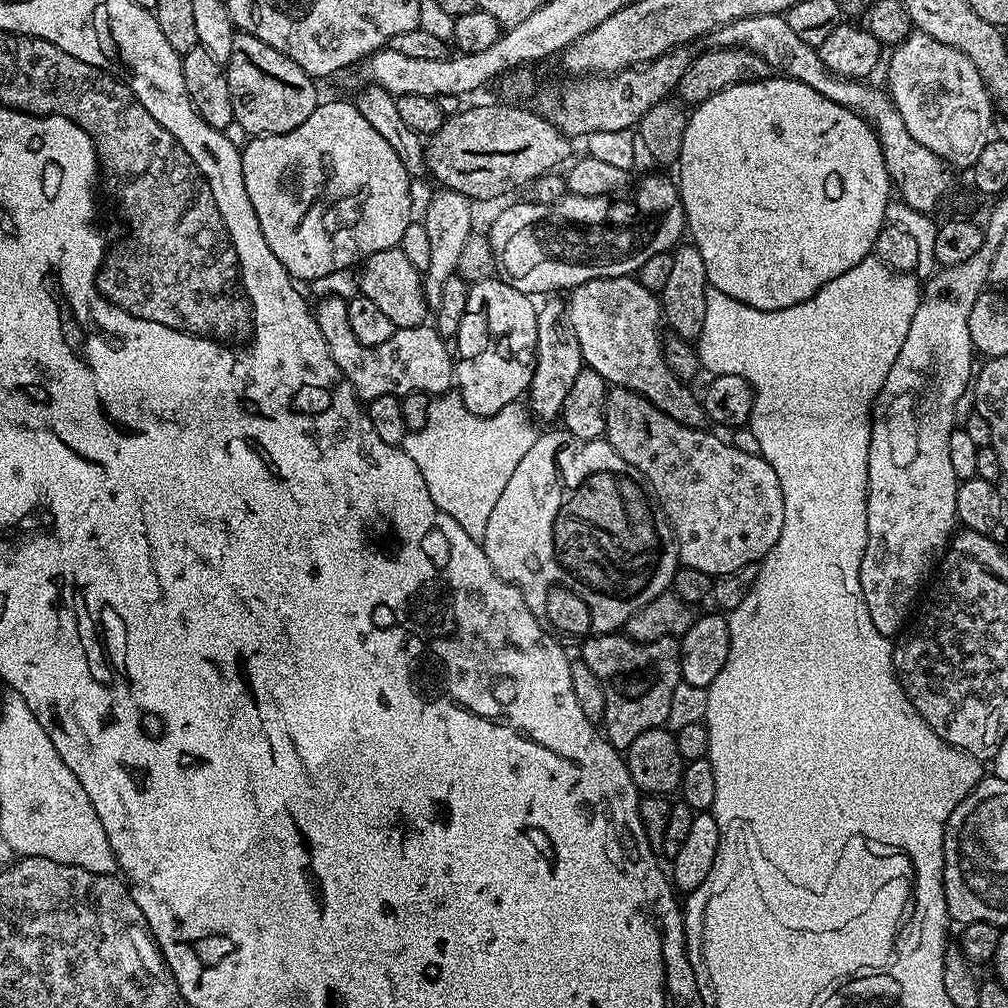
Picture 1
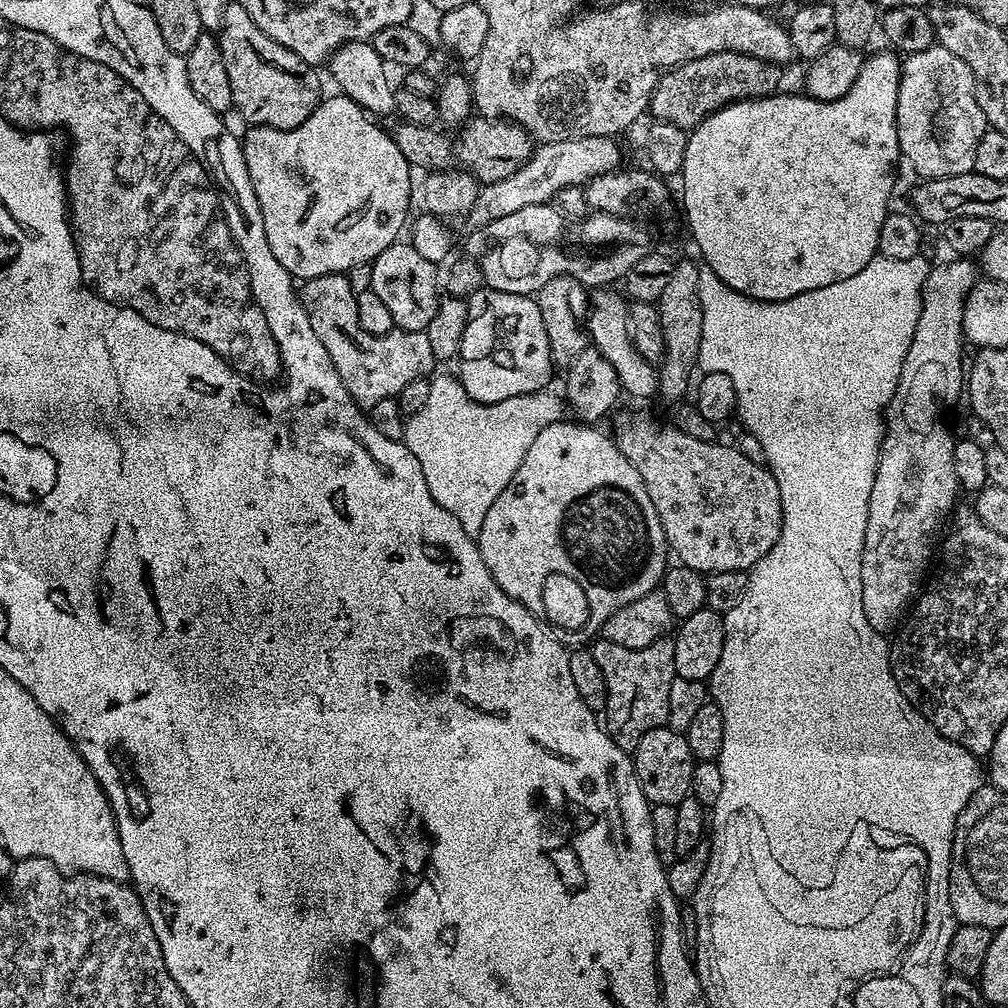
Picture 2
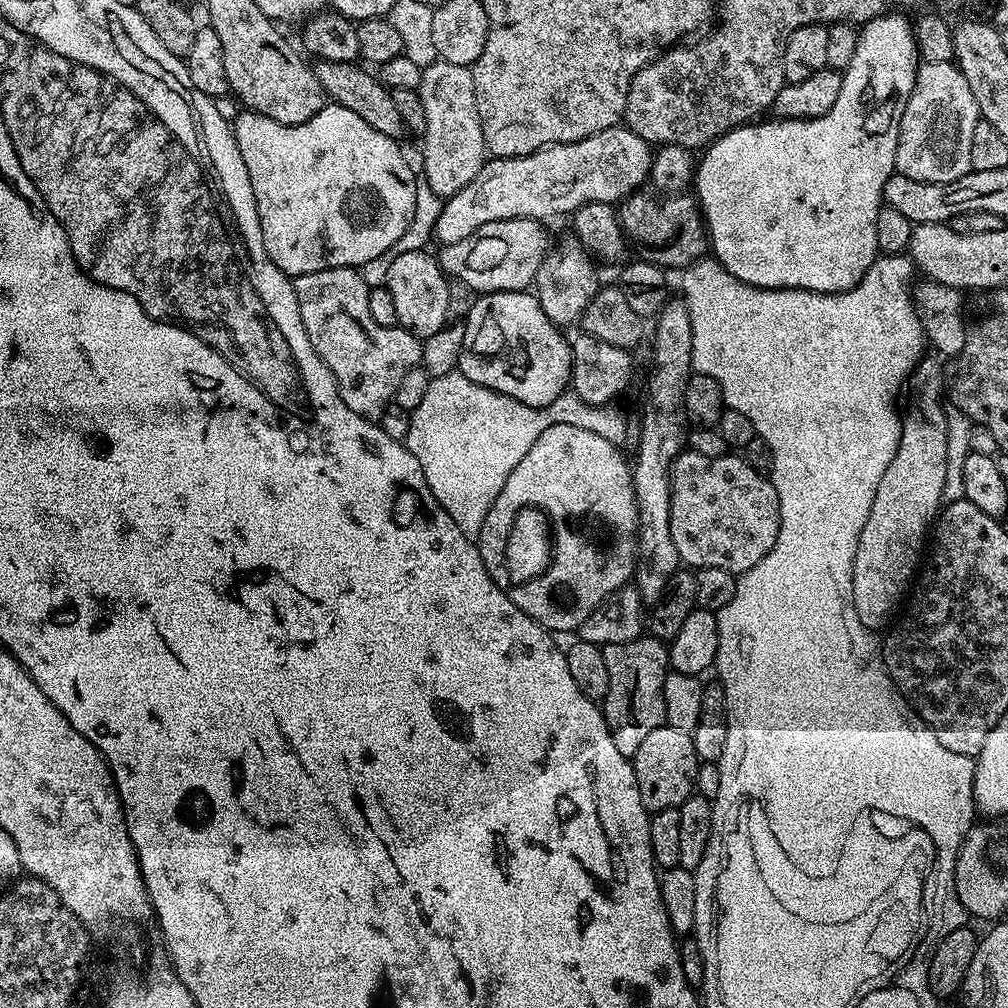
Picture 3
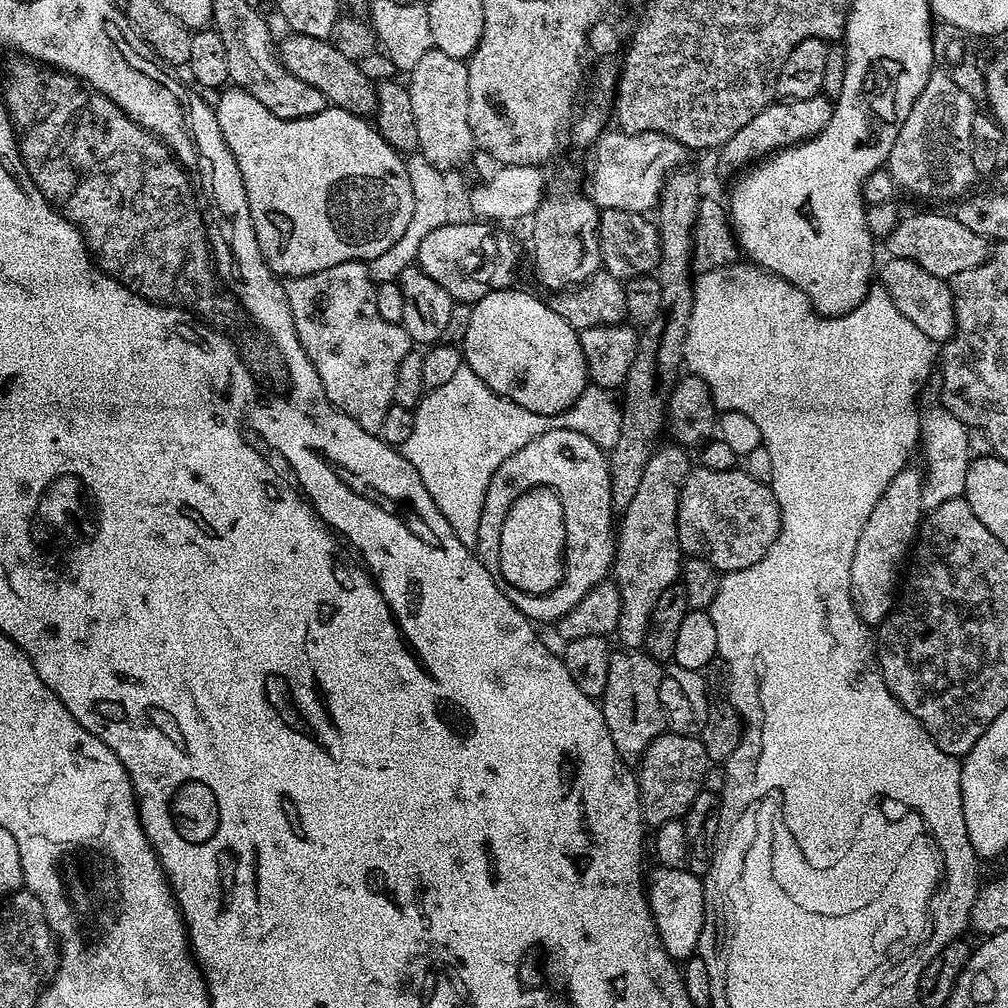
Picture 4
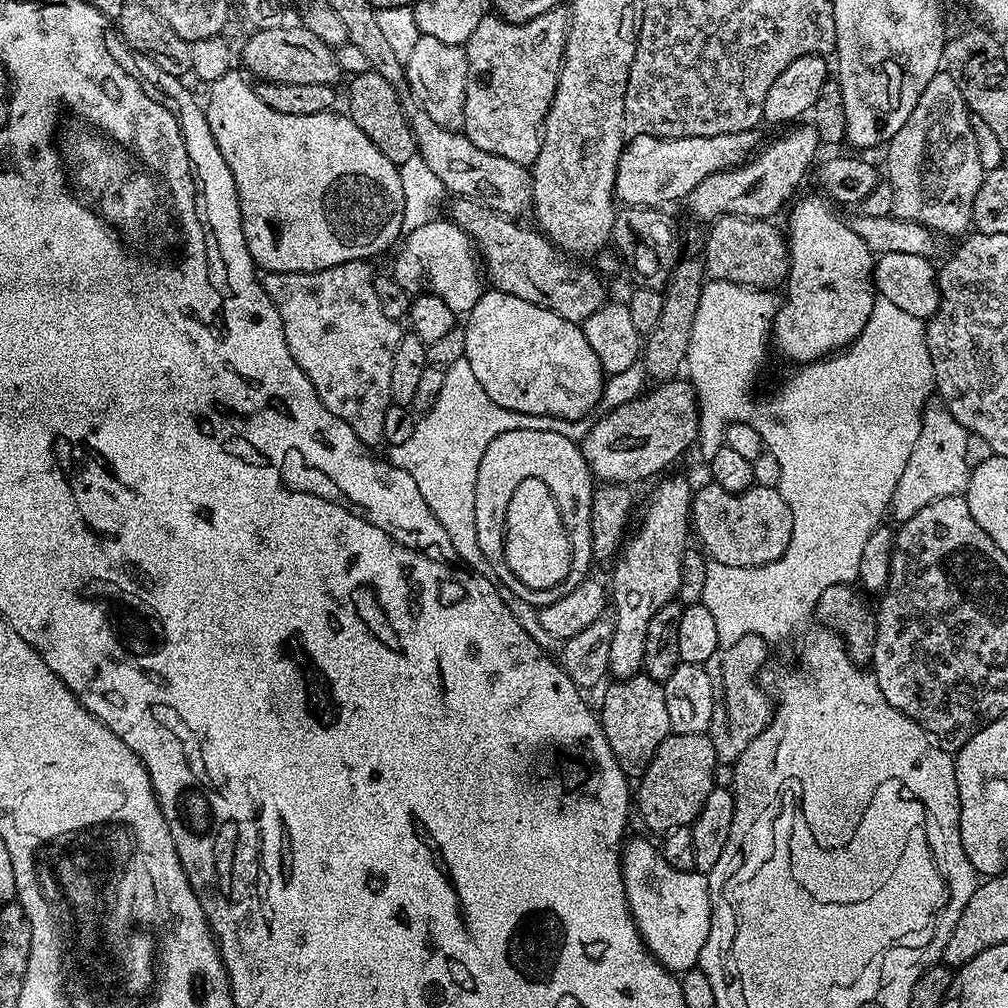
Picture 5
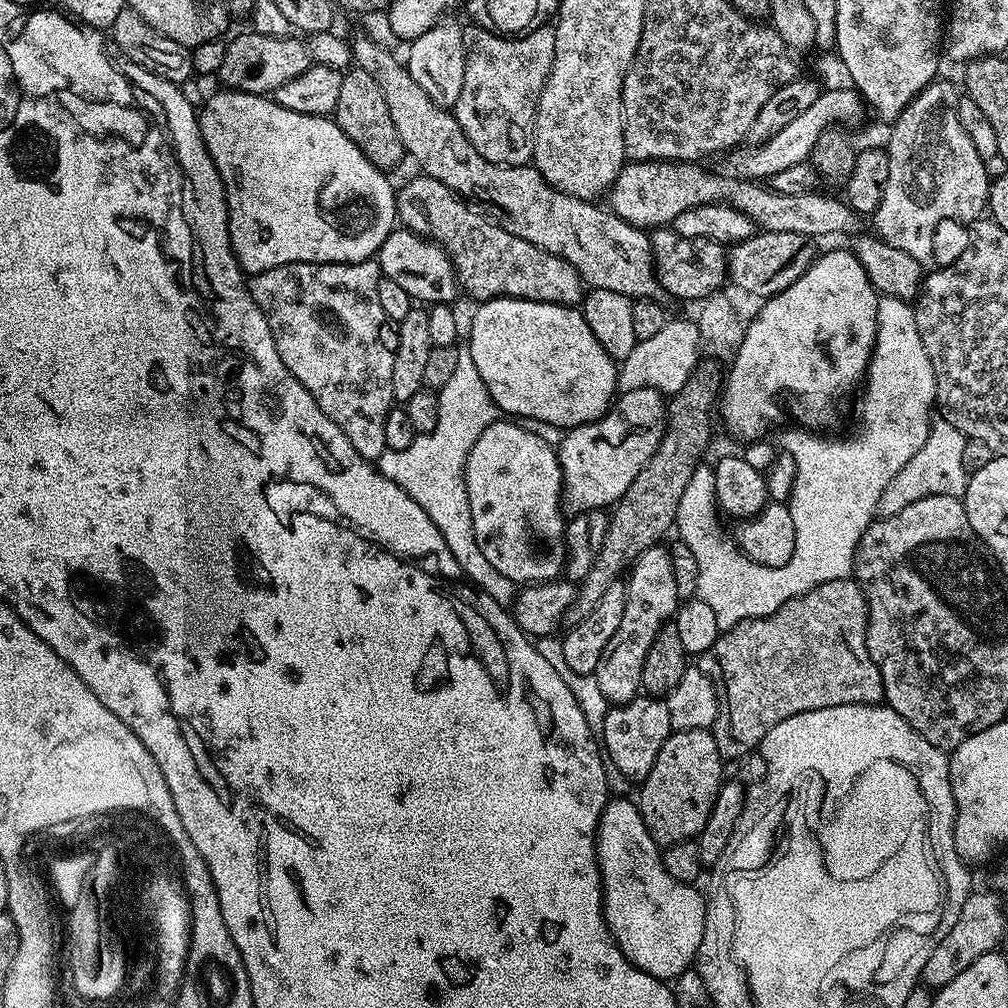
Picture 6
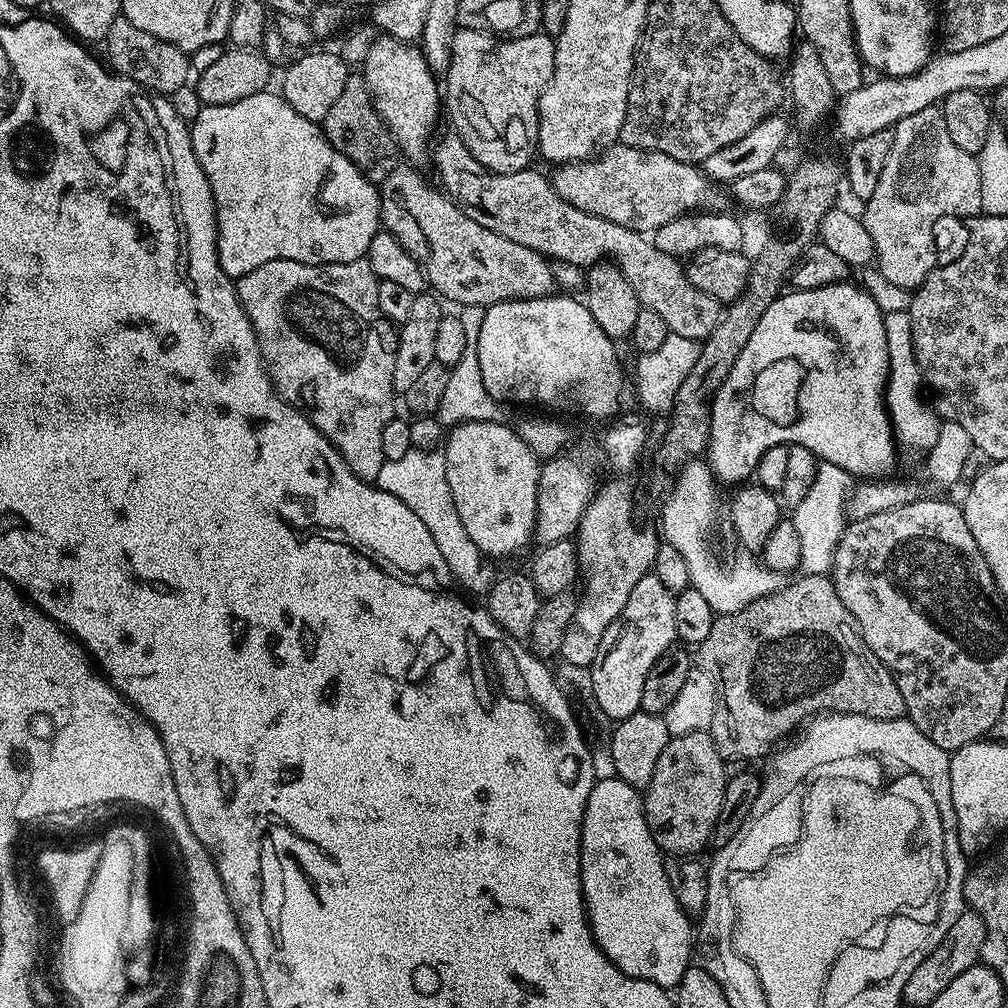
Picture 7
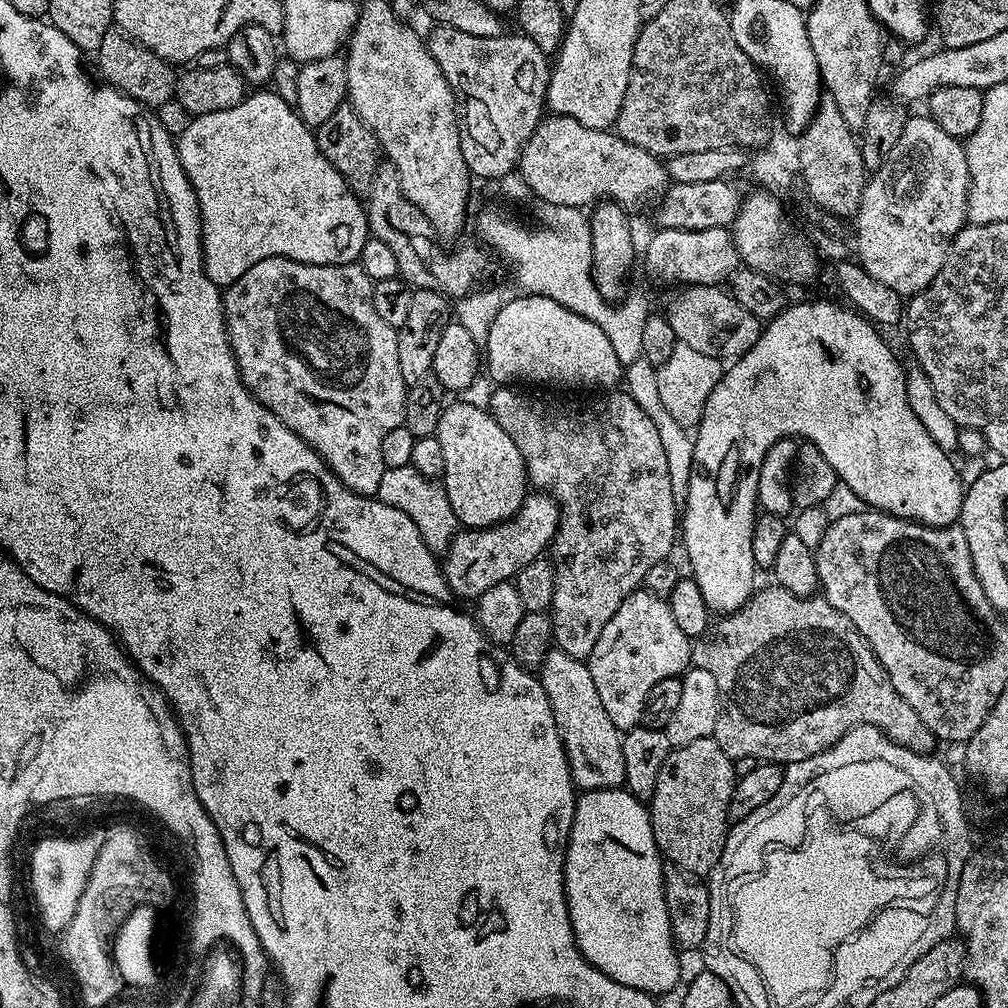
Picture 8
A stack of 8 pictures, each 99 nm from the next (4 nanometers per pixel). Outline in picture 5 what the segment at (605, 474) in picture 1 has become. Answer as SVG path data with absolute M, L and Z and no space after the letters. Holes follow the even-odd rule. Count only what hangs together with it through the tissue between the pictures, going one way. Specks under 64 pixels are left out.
M506 430L486 446L482 462L478 462L478 482L474 486L474 522L478 533L478 546L486 554L486 562L492 567L491 575L527 604L535 604L537 609L546 607L562 595L560 588L534 590L518 578L506 566L506 510L518 482L526 478L542 478L554 494L566 526L566 538L570 538L570 554L573 561L588 560L594 556L592 534L592 501L594 499L594 477L588 469L583 447L577 441L550 430Z

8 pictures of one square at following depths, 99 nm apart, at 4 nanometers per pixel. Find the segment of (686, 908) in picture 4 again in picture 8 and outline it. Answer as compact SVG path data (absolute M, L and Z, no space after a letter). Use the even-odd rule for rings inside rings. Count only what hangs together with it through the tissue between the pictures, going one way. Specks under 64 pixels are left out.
M623 787L581 791L577 795L574 822L568 835L568 849L564 855L564 893L568 903L568 917L572 923L572 933L576 939L576 948L586 958L586 962L590 962L590 966L602 970L602 974L606 974L606 978L614 978L614 982L622 982L622 986L642 990L657 998L663 997L663 992L670 991L680 980L680 960L676 957L677 949L674 947L670 930L670 914L666 910L666 898L664 897L665 867L665 861L660 855L660 848L654 842L652 814L646 807L645 801L634 798Z

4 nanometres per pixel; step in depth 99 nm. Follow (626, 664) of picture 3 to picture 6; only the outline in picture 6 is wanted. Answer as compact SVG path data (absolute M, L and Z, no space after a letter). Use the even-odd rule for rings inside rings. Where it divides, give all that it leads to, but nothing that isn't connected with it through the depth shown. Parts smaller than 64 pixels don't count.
M638 694L624 704L609 707L602 733L602 748L607 763L622 770L629 782L643 782L650 770L654 770L658 750L662 750L673 731L667 699Z

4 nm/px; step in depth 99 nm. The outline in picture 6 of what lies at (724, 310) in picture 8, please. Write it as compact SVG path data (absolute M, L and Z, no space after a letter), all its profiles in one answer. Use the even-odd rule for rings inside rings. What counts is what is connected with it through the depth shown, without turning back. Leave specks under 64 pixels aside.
M367 34L353 39L351 46L355 67L366 70L378 82L405 153L423 175L442 182L458 196L479 206L502 230L570 262L589 289L610 290L631 300L654 298L661 293L655 277L651 237L643 229L626 223L607 207L599 208L599 203L579 200L552 188L534 166L495 164L482 158L455 115L438 106L410 78L405 61L401 57L399 60L391 47L380 45Z

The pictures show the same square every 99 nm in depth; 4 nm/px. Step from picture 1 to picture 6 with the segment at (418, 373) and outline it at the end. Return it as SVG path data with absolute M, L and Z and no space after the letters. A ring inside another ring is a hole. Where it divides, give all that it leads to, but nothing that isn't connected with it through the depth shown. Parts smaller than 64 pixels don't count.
M371 259L363 260L357 264L287 264L286 266L278 266L274 270L266 270L262 274L251 277L250 280L252 297L262 310L262 314L268 316L276 349L278 354L282 354L282 362L286 366L286 370L290 370L290 374L294 374L294 378L298 378L298 382L302 382L302 386L306 386L306 390L310 390L314 402L318 402L318 406L335 422L338 430L342 430L342 434L346 434L346 438L350 438L350 446L354 446L354 450L358 450L358 454L362 454L362 458L373 462L379 461L381 454L386 451L386 418L388 411L394 407L392 375L394 374L394 358L396 357L394 351L396 333L393 325L389 323L388 315L378 303L380 278L380 265L375 259Z

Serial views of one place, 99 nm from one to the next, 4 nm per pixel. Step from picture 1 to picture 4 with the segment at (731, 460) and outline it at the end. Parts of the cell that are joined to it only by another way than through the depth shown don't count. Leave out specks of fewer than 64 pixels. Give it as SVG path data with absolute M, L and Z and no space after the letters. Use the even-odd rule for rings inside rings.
M696 466L684 477L680 486L676 525L681 553L710 562L710 566L714 566L717 572L723 574L754 566L754 562L758 562L764 557L766 550L774 546L780 533L780 507L769 485L754 481L750 474L739 467L714 470Z

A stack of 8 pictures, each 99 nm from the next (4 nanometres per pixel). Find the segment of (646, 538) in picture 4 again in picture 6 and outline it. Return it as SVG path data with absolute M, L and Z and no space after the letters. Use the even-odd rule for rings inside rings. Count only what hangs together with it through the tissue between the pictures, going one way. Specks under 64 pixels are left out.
M664 546L648 548L627 573L622 623L618 625L618 630L614 630L614 638L606 642L606 650L602 650L594 673L609 705L624 704L641 691L640 679L646 654L660 628L675 617L680 603L678 586L674 586L671 551Z

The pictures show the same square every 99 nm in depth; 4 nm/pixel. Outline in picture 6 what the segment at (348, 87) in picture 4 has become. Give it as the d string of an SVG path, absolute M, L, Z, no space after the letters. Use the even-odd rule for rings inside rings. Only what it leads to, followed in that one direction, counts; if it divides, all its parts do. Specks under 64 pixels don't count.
M245 30L226 44L226 58L222 58L222 66L218 73L225 89L234 92L249 92L255 96L274 94L278 86L298 78L305 70L312 67L314 61L308 52L307 43L303 39L296 40L295 35L274 38L266 34L258 34Z

